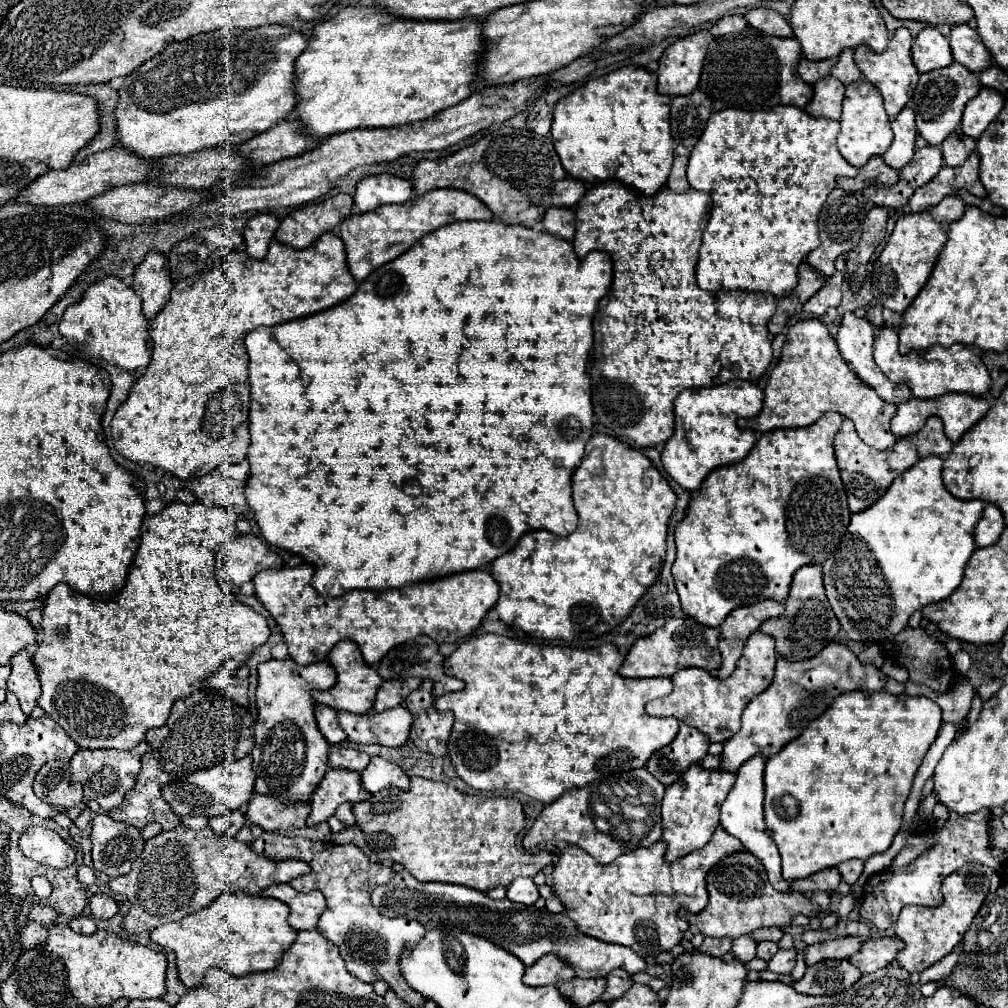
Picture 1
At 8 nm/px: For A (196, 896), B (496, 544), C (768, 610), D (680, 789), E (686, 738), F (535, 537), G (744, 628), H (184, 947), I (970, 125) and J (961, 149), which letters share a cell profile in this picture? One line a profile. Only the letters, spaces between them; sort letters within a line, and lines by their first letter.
A
B
C G
D
E
F
H
I
J

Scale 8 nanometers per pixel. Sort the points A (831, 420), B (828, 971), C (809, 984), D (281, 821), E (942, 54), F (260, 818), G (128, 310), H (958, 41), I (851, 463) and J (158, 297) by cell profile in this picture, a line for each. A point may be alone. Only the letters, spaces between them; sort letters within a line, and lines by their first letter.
A
B C
D F
E
G
H
I
J

